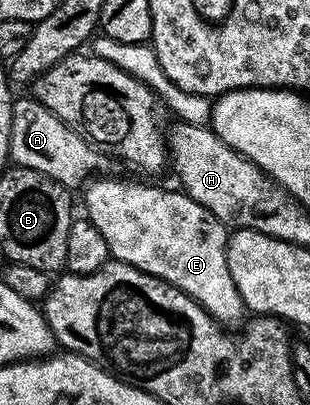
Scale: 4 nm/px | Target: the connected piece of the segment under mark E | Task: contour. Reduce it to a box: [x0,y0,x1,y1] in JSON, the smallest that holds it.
[84,177,247,324]

